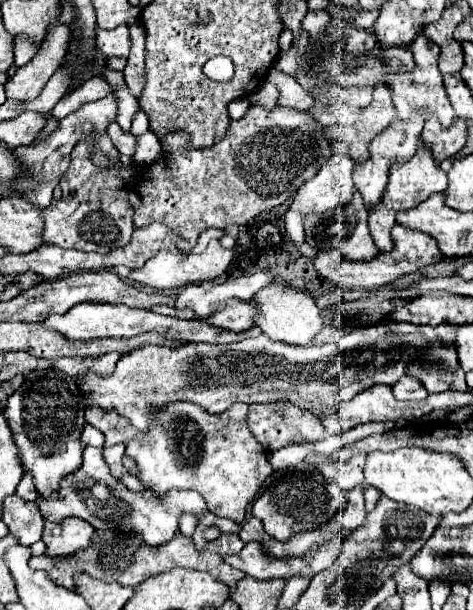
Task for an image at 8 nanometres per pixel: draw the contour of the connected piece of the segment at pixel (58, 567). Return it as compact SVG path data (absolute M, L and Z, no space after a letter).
M95 530L93 542L85 550L75 552L73 556L65 558L51 558L47 554L33 556L29 560L29 566L35 570L45 570L57 584L65 588L75 588L71 574L85 572L91 578L103 580L103 582L119 582L121 586L137 586L145 582L149 576L157 576L171 568L189 568L189 570L203 570L209 572L213 578L223 580L231 590L237 580L241 580L245 574L239 570L233 570L229 564L221 562L221 554L237 554L245 542L239 538L239 534L221 534L215 542L209 542L205 550L197 550L191 538L181 540L181 532L175 534L173 540L165 542L163 546L149 546L145 544L143 536L137 532L115 532L115 530Z

